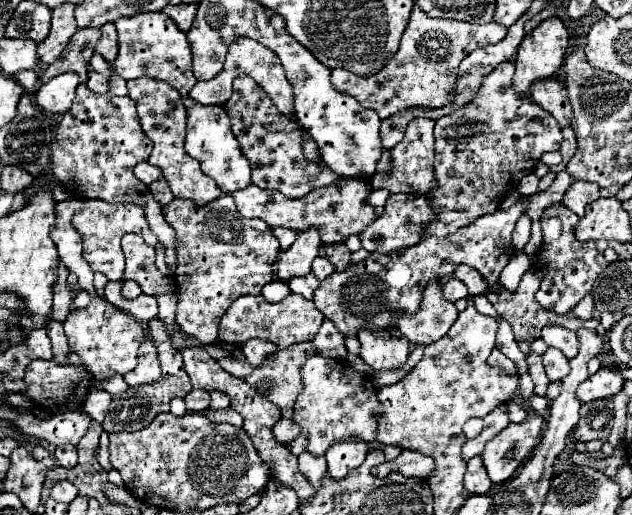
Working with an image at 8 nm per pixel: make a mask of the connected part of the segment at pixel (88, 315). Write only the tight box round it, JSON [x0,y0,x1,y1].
[64,294,146,380]

